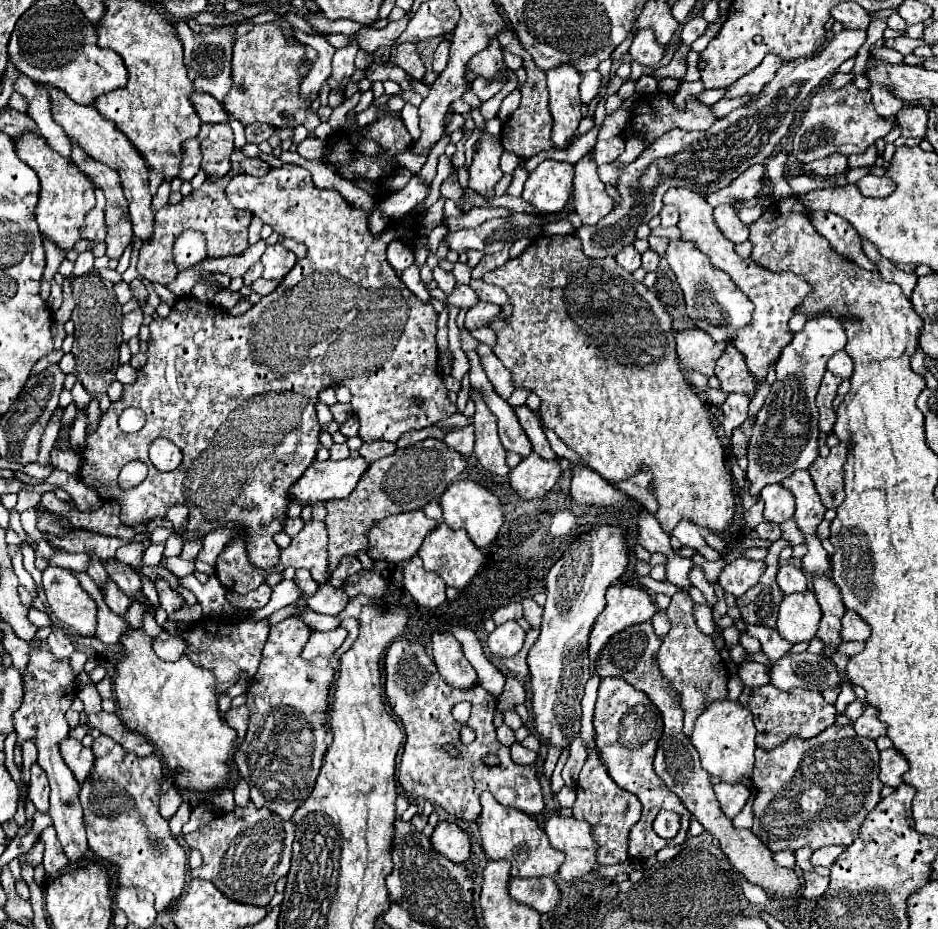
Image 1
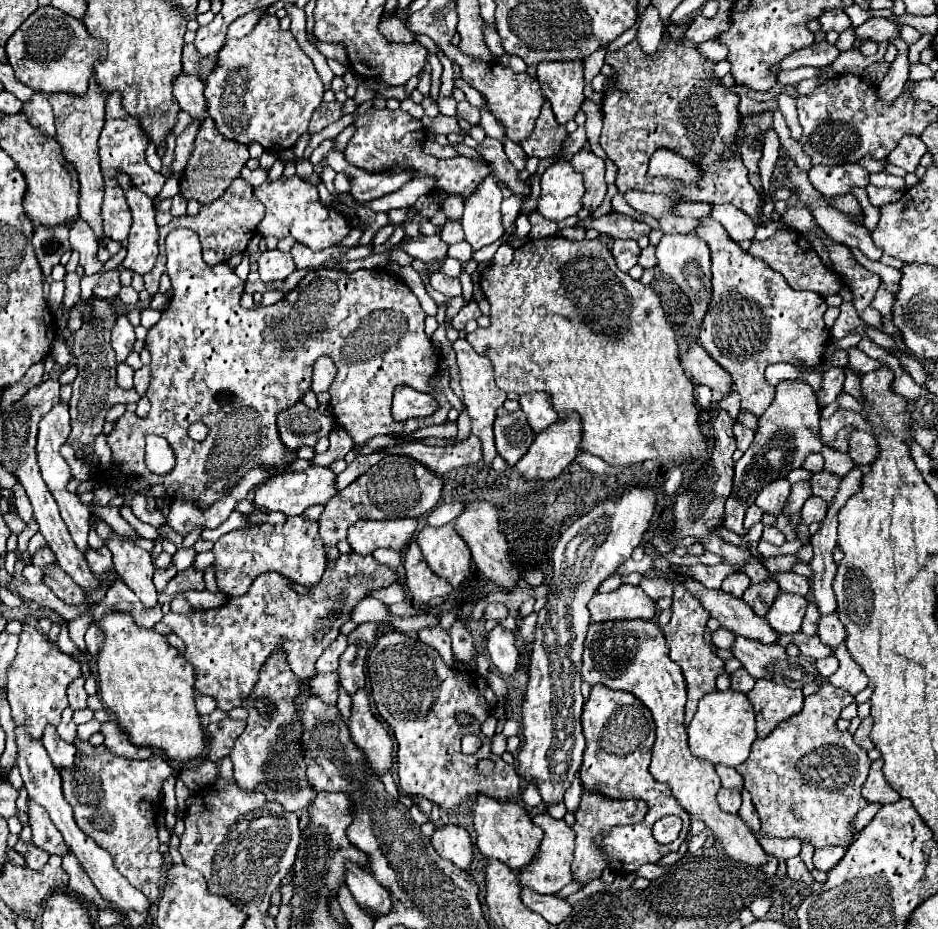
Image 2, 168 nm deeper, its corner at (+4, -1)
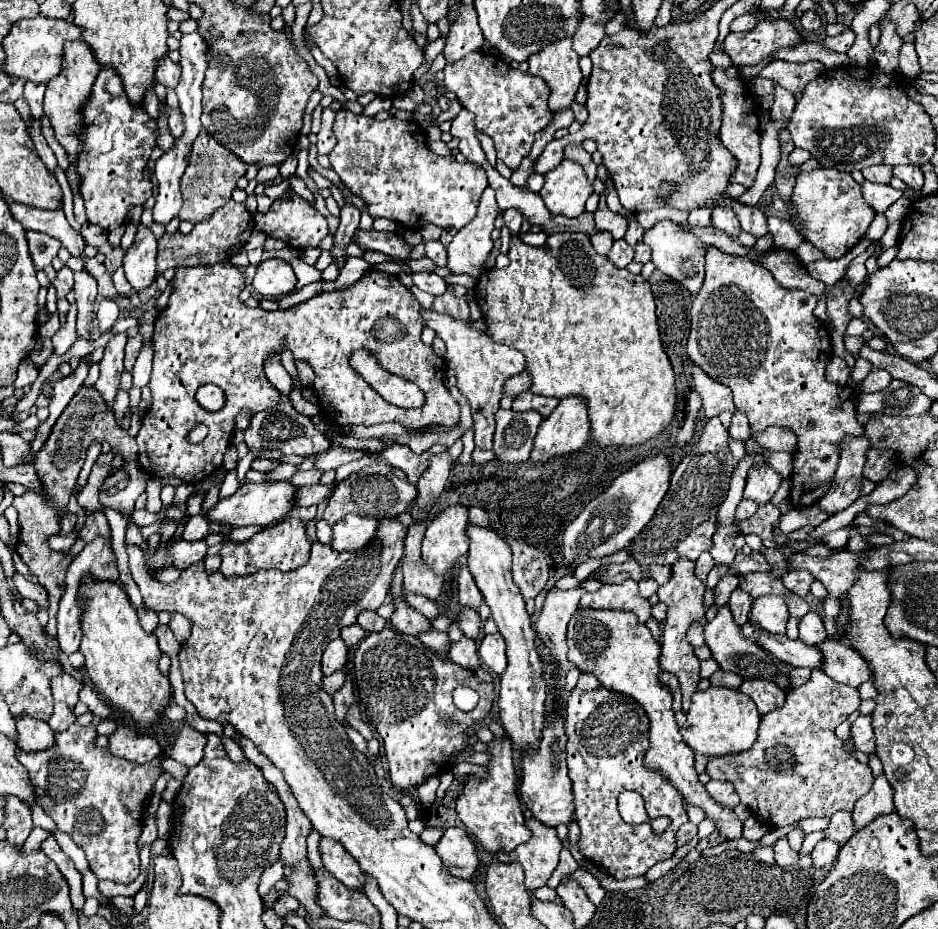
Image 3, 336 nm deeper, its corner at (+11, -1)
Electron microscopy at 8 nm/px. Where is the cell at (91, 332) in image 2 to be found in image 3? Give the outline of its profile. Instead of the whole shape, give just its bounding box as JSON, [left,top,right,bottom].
[12,387,138,637]

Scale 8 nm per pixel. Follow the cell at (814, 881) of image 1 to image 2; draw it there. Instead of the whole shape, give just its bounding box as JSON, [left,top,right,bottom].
[787,857,815,885]

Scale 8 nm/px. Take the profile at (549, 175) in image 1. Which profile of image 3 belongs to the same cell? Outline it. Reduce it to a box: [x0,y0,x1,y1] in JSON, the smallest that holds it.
[540,159,592,217]

